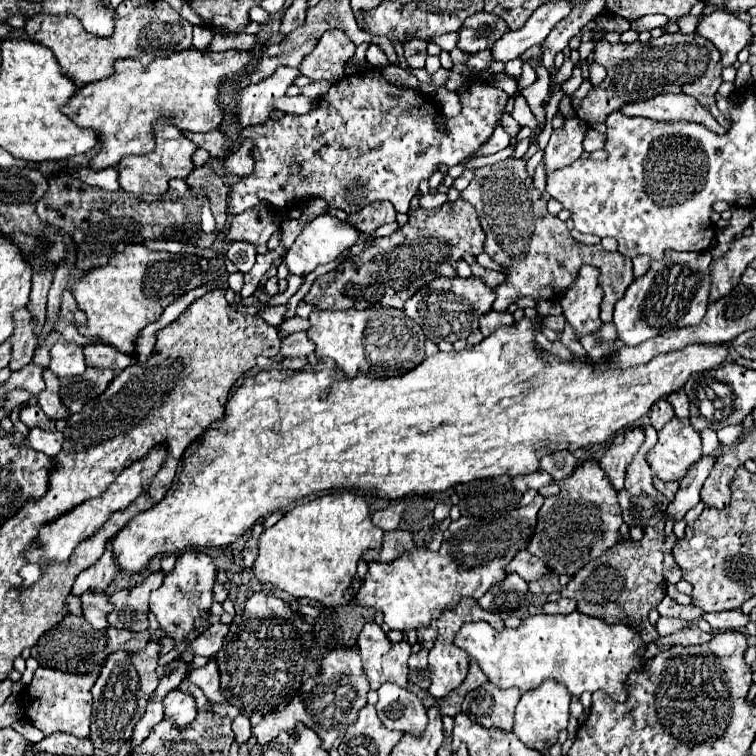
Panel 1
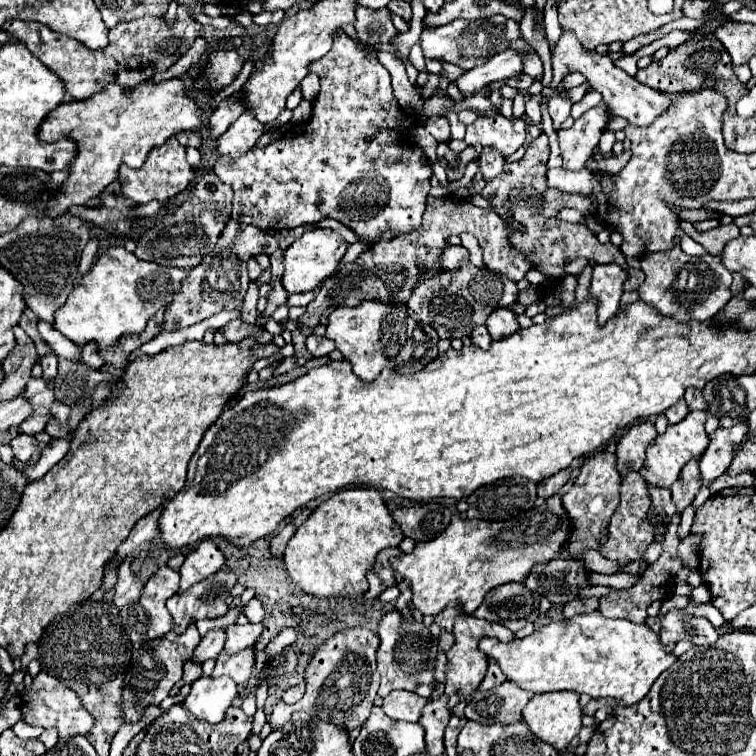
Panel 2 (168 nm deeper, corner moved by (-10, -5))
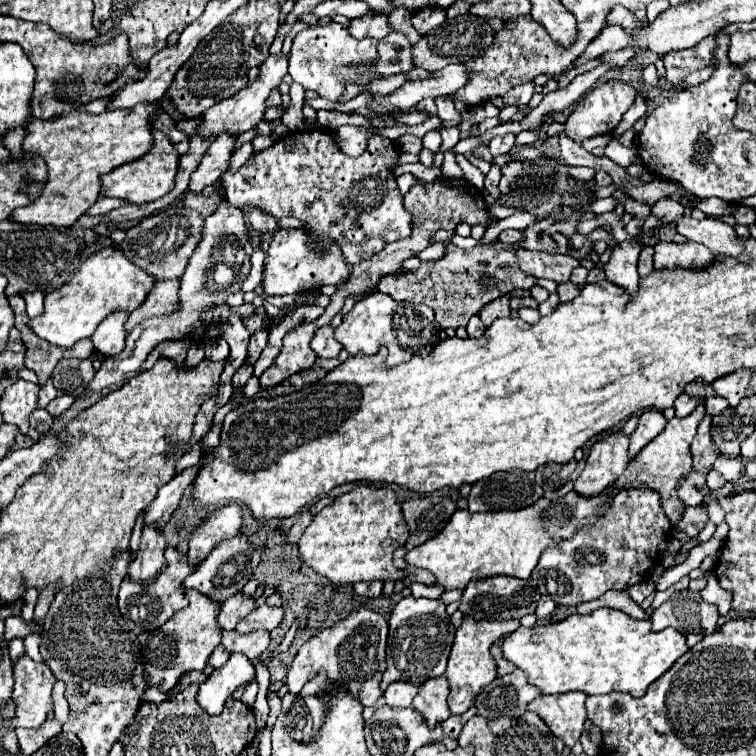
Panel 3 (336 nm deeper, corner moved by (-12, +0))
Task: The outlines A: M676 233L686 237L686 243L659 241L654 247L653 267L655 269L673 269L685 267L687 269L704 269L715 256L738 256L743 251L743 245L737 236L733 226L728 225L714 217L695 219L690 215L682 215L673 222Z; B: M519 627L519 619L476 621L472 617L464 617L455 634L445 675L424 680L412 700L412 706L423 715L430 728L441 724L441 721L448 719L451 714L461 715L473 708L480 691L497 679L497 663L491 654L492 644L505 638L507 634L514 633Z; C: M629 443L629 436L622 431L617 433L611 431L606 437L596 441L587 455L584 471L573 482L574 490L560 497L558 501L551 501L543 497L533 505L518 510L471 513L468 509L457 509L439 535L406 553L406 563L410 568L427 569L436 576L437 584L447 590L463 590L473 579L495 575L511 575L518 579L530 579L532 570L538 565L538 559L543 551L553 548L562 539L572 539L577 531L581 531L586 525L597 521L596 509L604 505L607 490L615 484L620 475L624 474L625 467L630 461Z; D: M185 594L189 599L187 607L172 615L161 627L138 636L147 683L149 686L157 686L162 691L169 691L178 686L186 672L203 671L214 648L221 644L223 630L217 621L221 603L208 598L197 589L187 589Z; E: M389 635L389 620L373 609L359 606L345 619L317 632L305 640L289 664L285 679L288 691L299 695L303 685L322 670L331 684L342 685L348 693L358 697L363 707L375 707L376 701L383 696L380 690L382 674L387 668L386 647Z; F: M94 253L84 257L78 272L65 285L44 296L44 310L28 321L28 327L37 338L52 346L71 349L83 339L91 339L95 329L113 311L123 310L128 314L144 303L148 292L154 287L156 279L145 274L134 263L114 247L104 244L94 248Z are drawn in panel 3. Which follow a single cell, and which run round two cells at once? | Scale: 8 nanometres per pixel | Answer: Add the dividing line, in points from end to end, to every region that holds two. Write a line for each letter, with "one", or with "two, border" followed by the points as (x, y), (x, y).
A: two, border (687, 240), (701, 242), (715, 255)
B: two, border (445, 675), (448, 684), (446, 703), (451, 713)
C: two, border (574, 490), (584, 496), (602, 491), (606, 492)
D: one
E: one
F: one

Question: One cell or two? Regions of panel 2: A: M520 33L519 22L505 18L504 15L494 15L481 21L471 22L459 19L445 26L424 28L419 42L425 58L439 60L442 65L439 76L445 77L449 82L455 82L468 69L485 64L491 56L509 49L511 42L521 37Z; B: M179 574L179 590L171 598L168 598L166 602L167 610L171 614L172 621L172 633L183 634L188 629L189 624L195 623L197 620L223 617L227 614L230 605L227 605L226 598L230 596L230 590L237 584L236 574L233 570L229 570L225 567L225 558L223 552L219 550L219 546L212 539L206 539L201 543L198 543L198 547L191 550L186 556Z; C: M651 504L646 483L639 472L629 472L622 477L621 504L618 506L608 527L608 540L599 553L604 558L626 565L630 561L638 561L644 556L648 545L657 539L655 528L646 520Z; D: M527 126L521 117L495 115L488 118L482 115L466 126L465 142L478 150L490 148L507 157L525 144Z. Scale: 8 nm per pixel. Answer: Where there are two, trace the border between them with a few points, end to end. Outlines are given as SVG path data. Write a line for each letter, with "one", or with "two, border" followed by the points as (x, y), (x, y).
A: two, border (439, 60), (444, 59), (456, 63), (466, 71)
B: two, border (225, 568), (215, 571), (199, 580), (187, 590), (178, 593)
C: one
D: one

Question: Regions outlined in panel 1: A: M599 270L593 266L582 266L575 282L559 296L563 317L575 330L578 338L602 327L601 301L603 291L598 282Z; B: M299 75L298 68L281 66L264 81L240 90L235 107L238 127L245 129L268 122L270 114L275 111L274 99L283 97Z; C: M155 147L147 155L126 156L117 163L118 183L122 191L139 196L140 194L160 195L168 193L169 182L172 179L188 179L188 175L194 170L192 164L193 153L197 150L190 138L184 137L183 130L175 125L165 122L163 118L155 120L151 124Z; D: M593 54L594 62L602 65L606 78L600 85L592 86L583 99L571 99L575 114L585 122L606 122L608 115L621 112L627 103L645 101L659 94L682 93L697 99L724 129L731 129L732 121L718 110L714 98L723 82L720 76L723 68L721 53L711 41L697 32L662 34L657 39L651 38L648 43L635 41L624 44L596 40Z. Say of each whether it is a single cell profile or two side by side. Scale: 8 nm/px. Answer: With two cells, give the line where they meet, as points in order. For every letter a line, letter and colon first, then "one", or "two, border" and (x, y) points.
A: one
B: one
C: one
D: one

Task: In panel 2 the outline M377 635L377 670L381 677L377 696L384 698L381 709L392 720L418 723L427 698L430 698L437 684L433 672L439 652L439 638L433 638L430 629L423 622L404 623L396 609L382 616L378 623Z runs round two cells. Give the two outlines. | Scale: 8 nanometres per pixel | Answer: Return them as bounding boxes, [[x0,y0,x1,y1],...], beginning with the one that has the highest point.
[[376,609,439,699],[381,690,427,723]]

